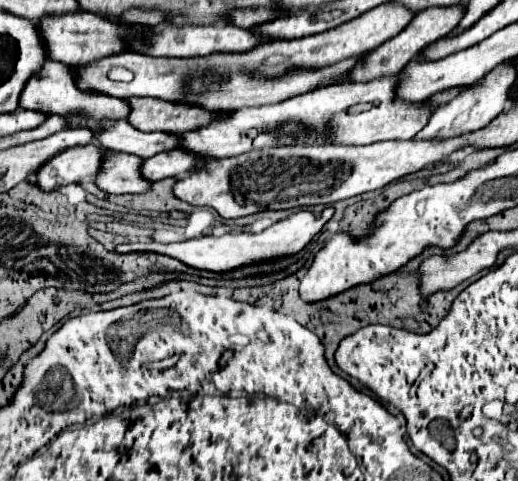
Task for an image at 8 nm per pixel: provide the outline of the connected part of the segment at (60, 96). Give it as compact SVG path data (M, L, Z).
M47 61L43 65L43 69L37 75L31 77L31 81L23 89L19 105L23 109L35 109L35 111L59 113L59 115L79 113L79 117L91 117L91 119L97 119L97 121L101 121L103 117L127 119L127 113L131 113L131 105L127 105L125 99L117 99L117 97L103 95L103 93L81 91L79 85L77 85L77 79L75 79L75 69L69 67L69 65L63 65L59 61Z

